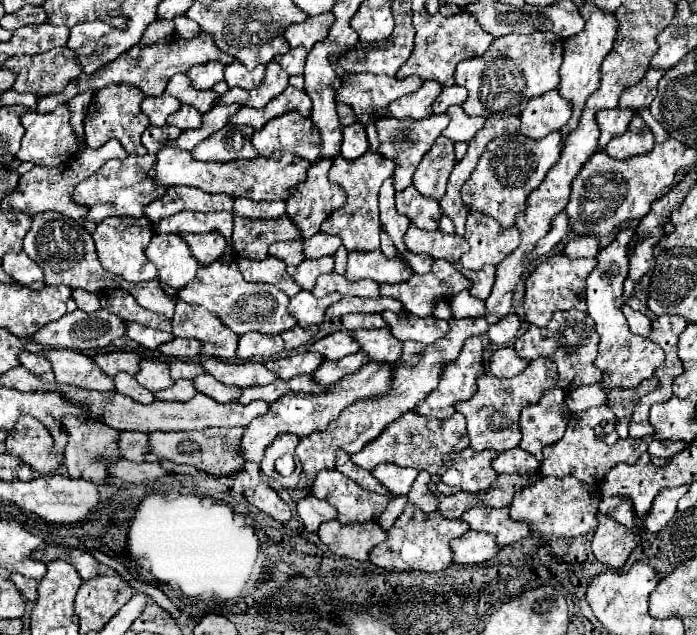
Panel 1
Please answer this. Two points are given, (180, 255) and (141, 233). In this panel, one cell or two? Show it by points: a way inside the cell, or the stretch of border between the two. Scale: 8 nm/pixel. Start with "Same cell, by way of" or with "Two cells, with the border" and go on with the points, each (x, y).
Two cells, with the border (155, 233), (145, 249), (145, 255), (149, 261), (156, 265), (158, 280)

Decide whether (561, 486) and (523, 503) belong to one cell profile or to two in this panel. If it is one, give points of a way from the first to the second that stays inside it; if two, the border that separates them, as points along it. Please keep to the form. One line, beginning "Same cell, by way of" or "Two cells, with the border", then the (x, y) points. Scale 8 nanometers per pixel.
Same cell, by way of (541, 489)

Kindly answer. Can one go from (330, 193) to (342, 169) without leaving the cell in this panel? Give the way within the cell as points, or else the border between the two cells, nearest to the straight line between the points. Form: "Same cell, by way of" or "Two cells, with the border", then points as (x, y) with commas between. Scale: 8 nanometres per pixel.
Two cells, with the border (320, 232), (321, 225), (327, 220), (327, 217), (335, 209), (343, 207), (346, 201), (344, 189), (328, 178), (329, 169), (332, 167), (332, 160)

